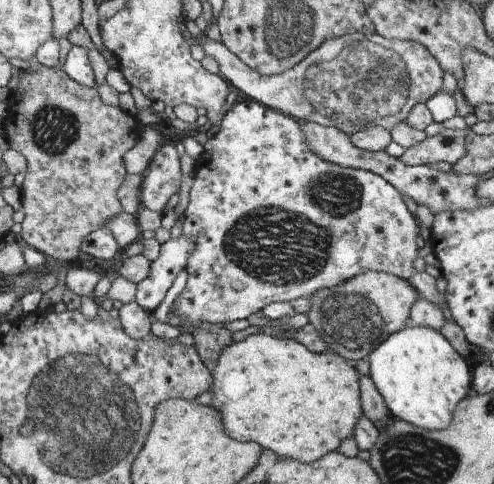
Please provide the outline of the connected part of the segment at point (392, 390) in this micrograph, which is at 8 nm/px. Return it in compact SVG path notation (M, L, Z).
M410 323L386 338L367 358L370 364L369 377L385 399L391 416L422 429L438 431L448 427L458 402L472 392L470 368L466 365L466 360L456 352L440 331L429 327Z

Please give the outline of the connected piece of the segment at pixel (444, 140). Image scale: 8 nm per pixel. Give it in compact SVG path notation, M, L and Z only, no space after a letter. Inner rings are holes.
M442 130L440 134L426 138L414 147L406 149L399 160L406 165L428 165L437 162L456 164L466 154L464 138L466 130Z

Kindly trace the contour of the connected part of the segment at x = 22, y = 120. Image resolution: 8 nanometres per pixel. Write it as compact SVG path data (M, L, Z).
M43 65L34 72L22 71L15 92L3 118L3 136L9 149L22 154L28 166L21 187L24 209L21 212L22 232L19 239L45 256L74 261L85 238L105 226L118 212L123 212L117 198L118 188L126 174L122 156L136 145L144 126L137 116L130 115L119 106L106 106L96 88L82 86L70 78L61 66L48 68Z

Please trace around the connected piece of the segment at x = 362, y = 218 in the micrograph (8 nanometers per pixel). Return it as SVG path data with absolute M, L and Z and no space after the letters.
M238 102L238 106L232 106L225 113L219 126L218 134L204 144L204 153L201 155L194 172L194 186L190 190L190 203L182 215L184 223L182 235L194 239L197 246L187 263L188 281L186 286L172 306L173 312L179 317L177 321L226 324L231 321L248 319L251 314L258 314L267 305L289 302L299 298L310 298L319 289L340 285L364 271L389 273L406 280L415 274L416 270L413 268L413 264L422 244L419 234L420 225L416 224L417 220L410 214L406 204L402 201L401 194L392 184L376 174L361 169L346 169L318 159L307 148L302 128L300 128L297 119L270 107L262 108L261 103Z

